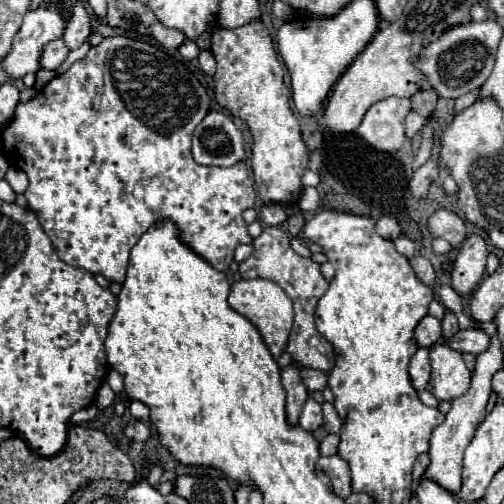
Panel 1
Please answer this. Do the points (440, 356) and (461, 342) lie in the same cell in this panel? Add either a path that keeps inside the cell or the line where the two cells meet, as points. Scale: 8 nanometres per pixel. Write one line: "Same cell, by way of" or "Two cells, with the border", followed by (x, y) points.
Two cells, with the border (443, 341), (443, 343), (447, 347), (450, 347), (451, 349), (454, 349), (455, 351), (459, 351), (459, 353), (464, 354)

